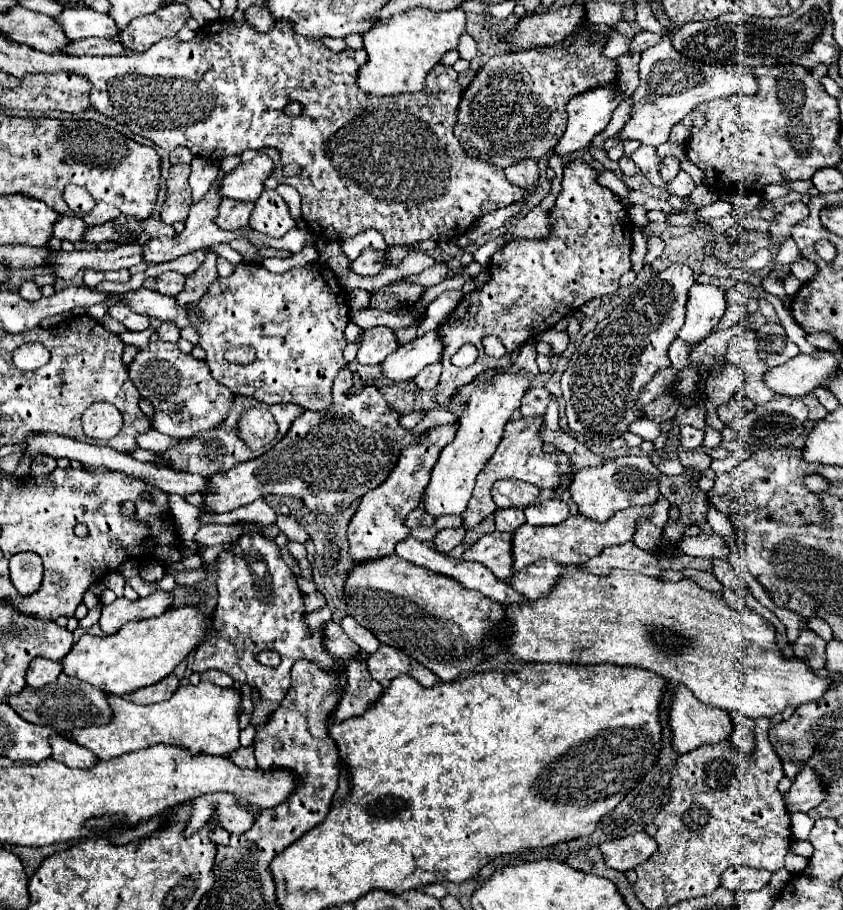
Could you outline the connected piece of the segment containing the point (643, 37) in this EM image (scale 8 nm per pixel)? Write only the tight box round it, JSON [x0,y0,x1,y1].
[630,32,660,52]

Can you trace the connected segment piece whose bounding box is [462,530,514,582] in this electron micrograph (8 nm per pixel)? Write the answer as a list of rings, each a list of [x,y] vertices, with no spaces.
[[[490,532],[486,536],[482,536],[476,544],[472,544],[462,560],[468,562],[480,562],[484,564],[488,570],[492,570],[494,576],[498,576],[500,580],[508,580],[514,570],[512,570],[512,534],[510,532]]]

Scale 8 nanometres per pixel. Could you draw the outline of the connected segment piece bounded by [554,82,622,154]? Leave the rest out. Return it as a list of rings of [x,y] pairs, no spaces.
[[[612,82],[608,86],[596,86],[592,90],[586,90],[586,92],[580,92],[578,96],[574,96],[566,104],[568,126],[566,126],[566,132],[560,138],[558,146],[554,148],[554,152],[556,154],[572,154],[572,152],[576,152],[580,148],[586,148],[592,142],[592,138],[606,128],[606,124],[610,122],[610,118],[612,118],[612,114],[618,108],[620,102],[622,102],[622,94],[620,94],[618,82]]]

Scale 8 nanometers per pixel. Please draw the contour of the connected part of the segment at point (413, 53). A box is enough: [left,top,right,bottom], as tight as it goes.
[358,8,466,96]

